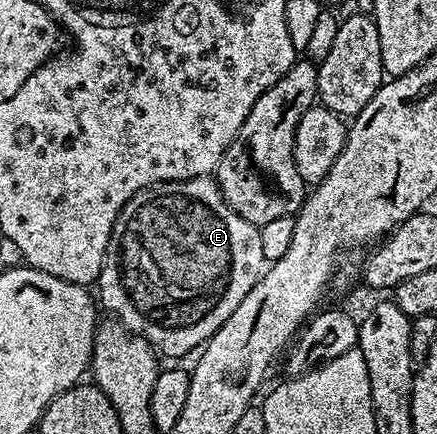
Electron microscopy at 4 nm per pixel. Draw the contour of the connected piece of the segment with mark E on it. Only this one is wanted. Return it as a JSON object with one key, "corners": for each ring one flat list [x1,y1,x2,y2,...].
{"corners":[[204,175,187,181,155,183,135,193,131,201,123,205,107,241,107,253,95,291,98,291,100,306,104,310,106,307,108,314,130,334,147,340,162,356,175,359,171,361,181,361,188,351,196,352,209,342,223,321,235,313,235,305,251,293,266,267,261,228,239,217,239,213,227,205,217,188,216,178]]}

